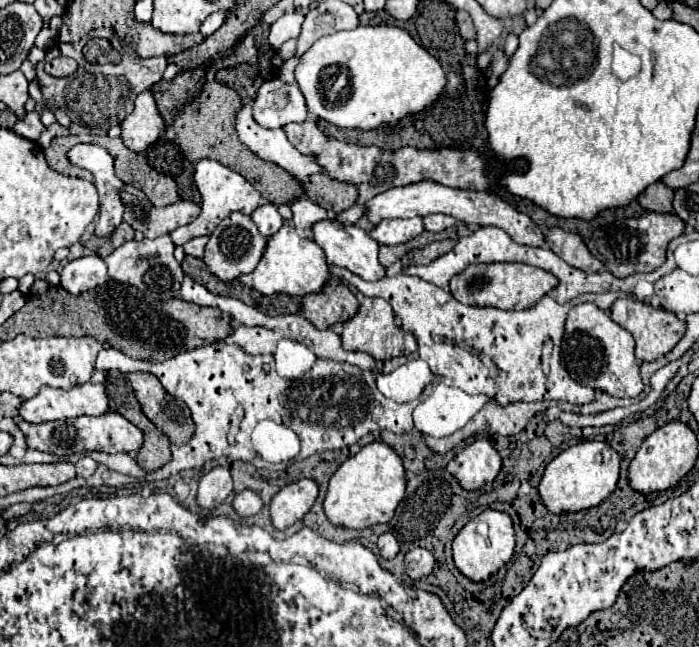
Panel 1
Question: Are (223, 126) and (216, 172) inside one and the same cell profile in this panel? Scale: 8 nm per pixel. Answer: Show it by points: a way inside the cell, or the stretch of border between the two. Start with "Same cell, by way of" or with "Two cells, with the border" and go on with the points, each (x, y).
Two cells, with the border (194, 164), (205, 158), (219, 161), (222, 165), (232, 169), (232, 171), (240, 173), (242, 177), (245, 177), (254, 186)

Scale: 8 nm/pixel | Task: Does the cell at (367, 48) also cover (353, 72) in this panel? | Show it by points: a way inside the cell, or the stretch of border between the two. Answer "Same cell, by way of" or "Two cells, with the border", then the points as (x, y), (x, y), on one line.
Same cell, by way of (357, 60)

